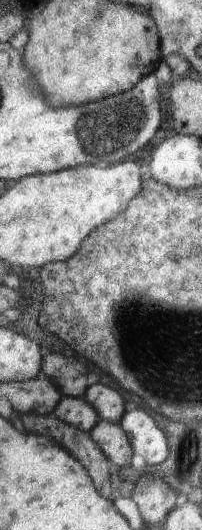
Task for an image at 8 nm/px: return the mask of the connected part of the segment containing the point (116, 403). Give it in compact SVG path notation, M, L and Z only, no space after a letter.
M93 384L86 387L80 398L94 409L99 420L118 424L124 409L122 398L115 392L102 384Z

